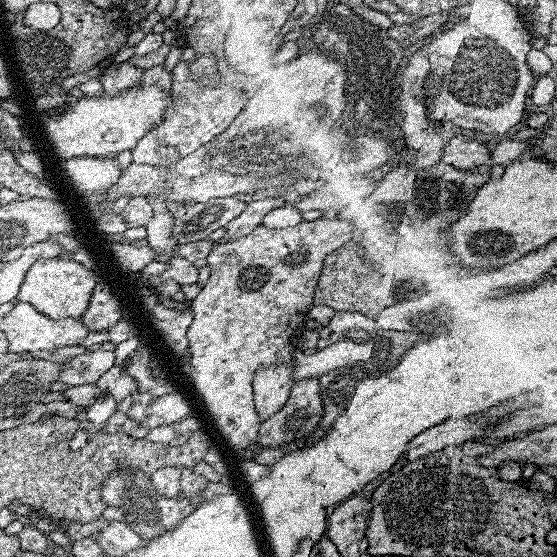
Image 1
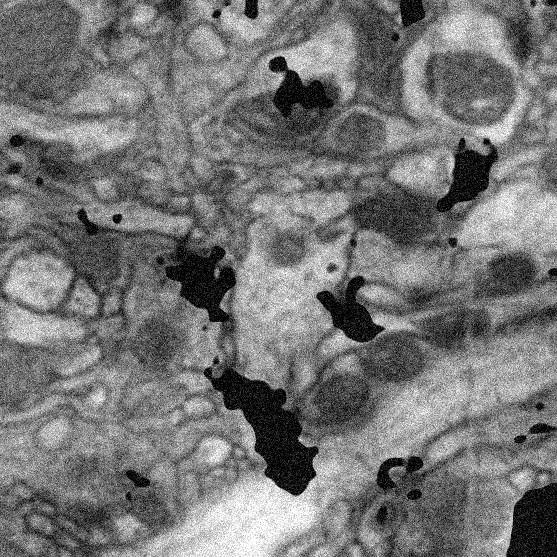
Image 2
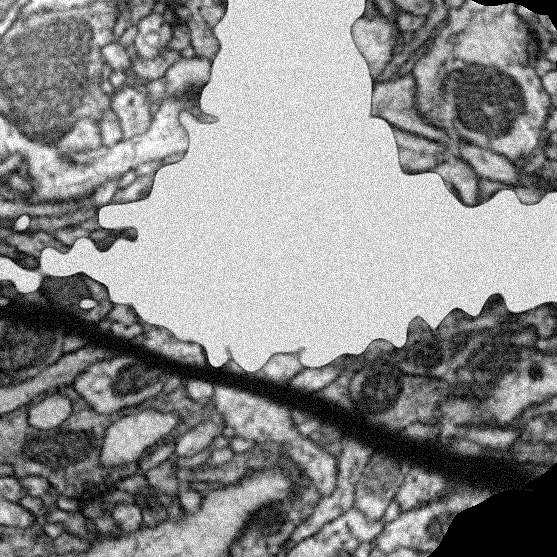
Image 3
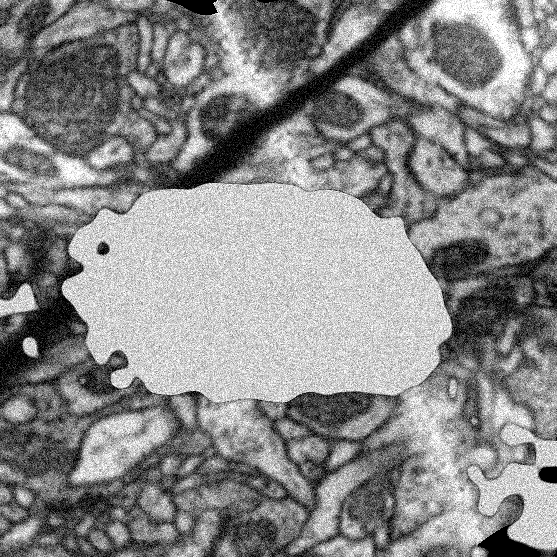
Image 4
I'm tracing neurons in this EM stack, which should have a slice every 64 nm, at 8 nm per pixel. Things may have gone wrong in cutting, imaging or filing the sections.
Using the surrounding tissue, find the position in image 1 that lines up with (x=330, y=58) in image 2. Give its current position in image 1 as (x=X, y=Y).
(x=322, y=76)

